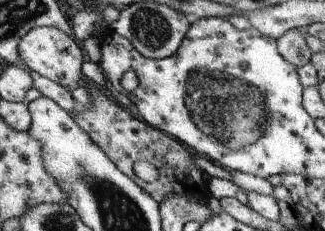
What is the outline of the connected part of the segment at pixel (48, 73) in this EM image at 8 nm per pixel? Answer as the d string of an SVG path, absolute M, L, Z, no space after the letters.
M33 27L19 41L18 51L23 65L27 66L29 71L40 74L53 82L59 83L64 87L77 87L85 80L81 72L83 59L82 46L72 35L64 33L61 29L55 27Z

